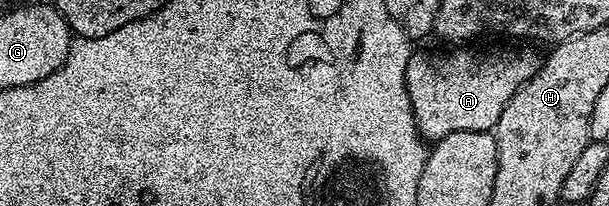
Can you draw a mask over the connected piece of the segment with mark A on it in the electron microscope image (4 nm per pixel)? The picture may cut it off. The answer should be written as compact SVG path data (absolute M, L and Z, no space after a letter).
M453 51L450 55L421 55L415 53L409 59L405 84L411 97L411 109L417 122L417 132L426 141L436 141L456 131L488 131L497 126L499 117L507 101L535 72L540 69L542 60L533 51L509 51L504 55L497 51L494 55L476 55L473 51Z

